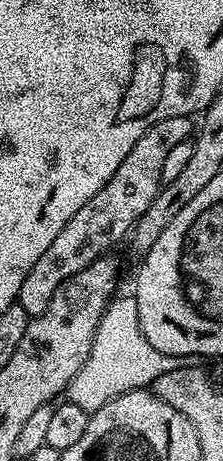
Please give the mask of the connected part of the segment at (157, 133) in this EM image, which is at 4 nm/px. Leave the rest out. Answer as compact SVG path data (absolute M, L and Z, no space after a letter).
M193 117L162 118L162 122L154 122L154 126L150 126L150 130L146 130L146 134L138 138L138 142L134 142L130 154L122 158L122 166L114 170L114 178L110 178L110 182L106 182L106 186L102 186L102 190L98 190L98 194L94 194L94 198L90 198L90 202L86 202L82 210L78 210L78 214L74 214L74 218L66 222L66 226L62 226L58 238L50 242L42 258L34 262L30 274L26 274L22 290L18 290L18 302L29 318L42 314L42 310L50 306L54 290L58 290L58 286L62 286L66 278L78 274L78 270L86 270L86 266L90 266L100 256L111 253L112 247L123 236L125 239L131 233L138 218L146 214L150 202L154 202L160 192L162 166L166 163L170 150L174 150L178 142L189 139L193 132Z

